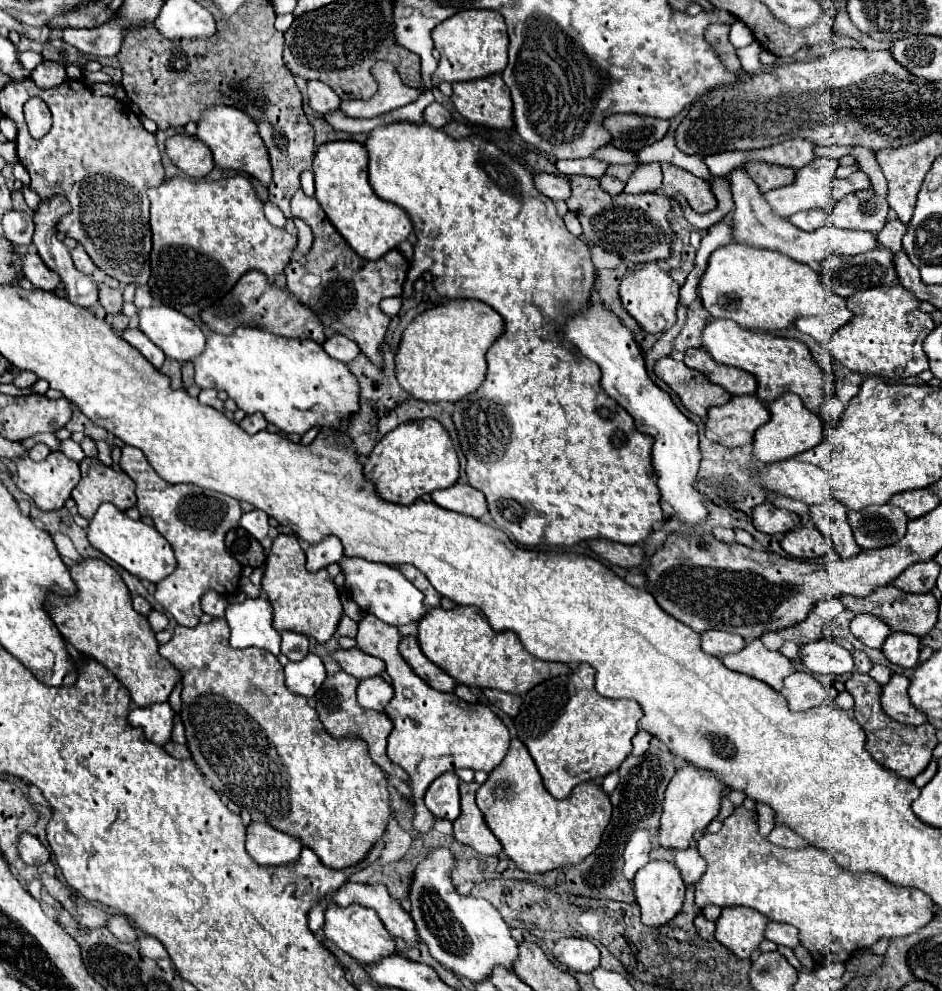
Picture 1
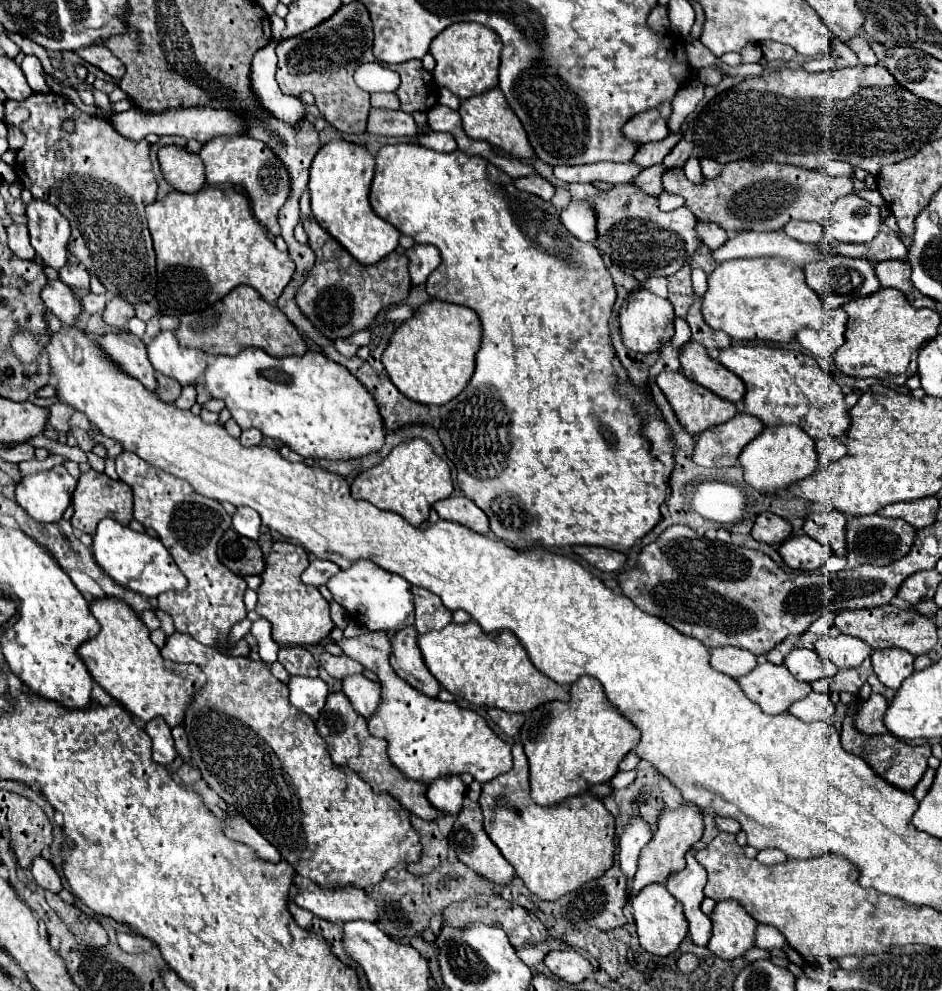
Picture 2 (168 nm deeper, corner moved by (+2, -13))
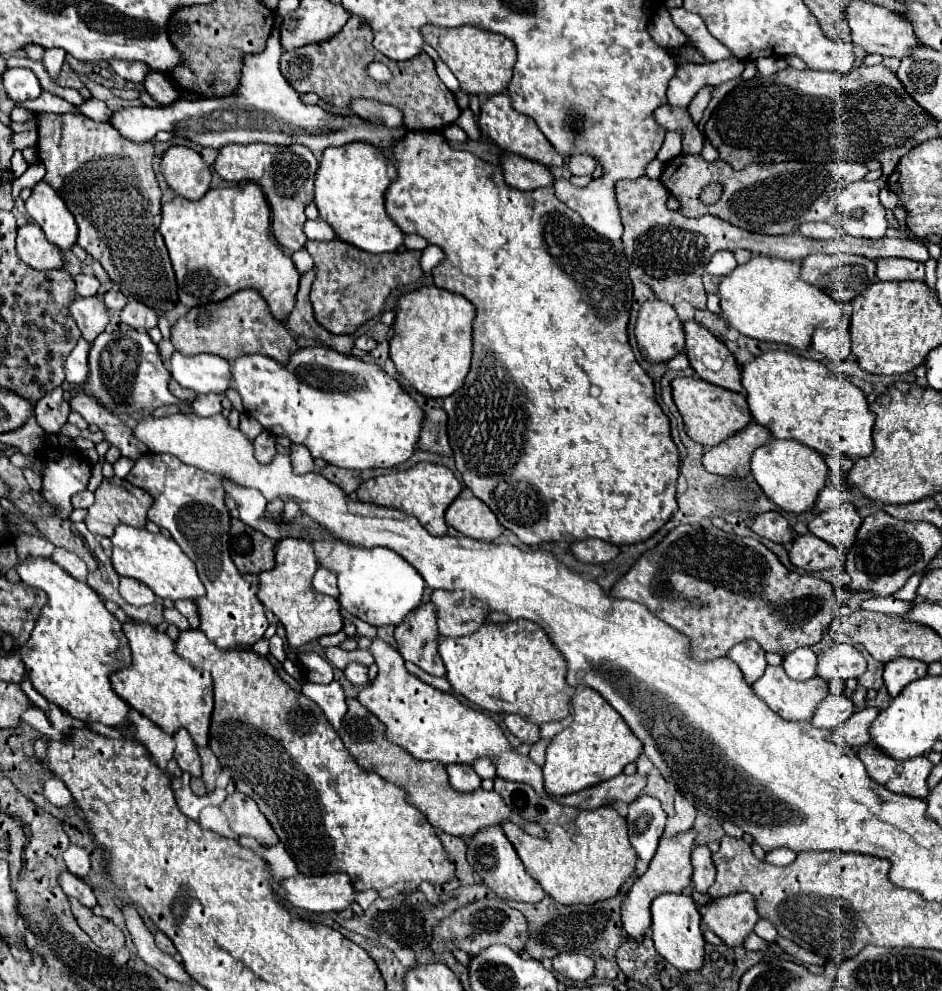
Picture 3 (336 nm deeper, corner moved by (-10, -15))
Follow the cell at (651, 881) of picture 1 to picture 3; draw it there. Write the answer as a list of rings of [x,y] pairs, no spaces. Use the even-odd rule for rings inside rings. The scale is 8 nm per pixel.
[[[664,893],[652,903],[652,941],[656,951],[678,971],[700,971],[704,965],[704,937],[700,931],[700,913],[690,895]]]

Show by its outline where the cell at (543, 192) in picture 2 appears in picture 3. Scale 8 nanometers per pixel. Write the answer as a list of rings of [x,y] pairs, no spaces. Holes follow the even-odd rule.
[[[502,153],[500,165],[504,171],[504,181],[520,191],[532,191],[540,187],[548,187],[554,183],[554,177],[548,167],[542,163],[534,163],[514,153]]]

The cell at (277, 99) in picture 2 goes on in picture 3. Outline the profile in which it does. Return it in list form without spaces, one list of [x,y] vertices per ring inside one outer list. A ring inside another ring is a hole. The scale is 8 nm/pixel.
[[[274,29],[264,51],[244,57],[244,71],[240,73],[240,87],[236,87],[236,95],[220,99],[174,101],[168,107],[126,107],[116,111],[110,123],[116,127],[116,131],[120,131],[120,135],[128,137],[128,141],[138,143],[152,141],[158,131],[170,131],[178,137],[186,137],[202,147],[212,149],[222,149],[230,143],[300,143],[318,153],[326,147],[346,145],[352,141],[368,141],[388,149],[394,139],[390,139],[392,131],[386,127],[376,127],[376,123],[368,123],[358,115],[332,115],[318,105],[304,105],[278,69],[282,53],[280,35]]]

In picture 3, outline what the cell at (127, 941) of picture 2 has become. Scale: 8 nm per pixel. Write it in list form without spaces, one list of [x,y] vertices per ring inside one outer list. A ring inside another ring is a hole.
[[[158,931],[154,937],[156,937],[156,945],[158,945],[158,949],[162,949],[162,951],[168,953],[168,955],[176,955],[176,947],[174,947],[174,943],[172,943],[164,933]]]

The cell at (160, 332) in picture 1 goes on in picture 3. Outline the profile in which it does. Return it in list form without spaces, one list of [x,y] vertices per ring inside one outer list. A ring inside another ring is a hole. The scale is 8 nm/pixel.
[[[174,351],[170,359],[170,373],[182,385],[198,395],[224,393],[230,387],[232,373],[230,363],[216,355],[192,355],[186,357]]]

